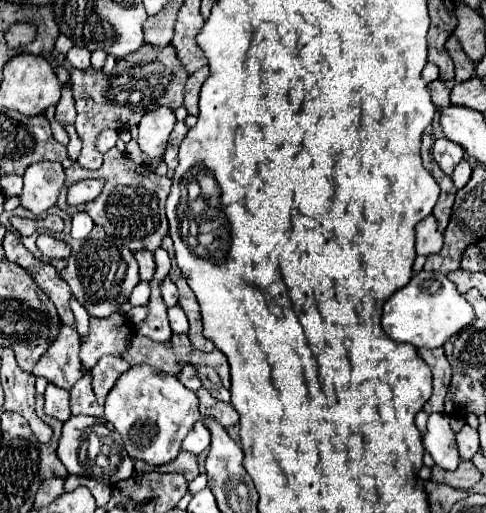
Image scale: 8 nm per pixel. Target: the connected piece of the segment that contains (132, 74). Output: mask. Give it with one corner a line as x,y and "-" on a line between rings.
144,45
136,55
128,55
128,59
116,61
112,77
106,81
106,75
98,69
74,69
62,59
62,55
54,57
58,63
64,63
70,71
72,91
76,99
76,131
82,139
82,153
76,159
82,167
96,170
102,166
103,154
96,151
96,137
104,129
132,129
140,123
142,115
152,109
152,105
166,105
176,109
184,101
184,85
188,81
188,71
180,63
176,49
172,45
158,49
154,45

